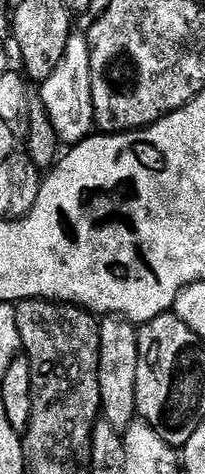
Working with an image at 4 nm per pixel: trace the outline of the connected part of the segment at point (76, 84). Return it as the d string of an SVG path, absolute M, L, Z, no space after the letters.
M71 33L68 48L64 48L64 60L48 80L40 83L40 101L52 120L59 143L82 142L95 133L94 105L92 104L92 72L90 71L90 40L85 33Z

